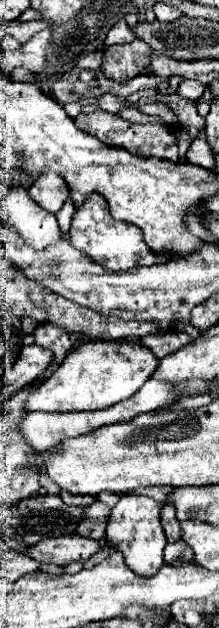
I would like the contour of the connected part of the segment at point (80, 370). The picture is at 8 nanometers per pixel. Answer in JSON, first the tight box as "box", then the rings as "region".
{"box":[26,341,158,411],"region":[[[86,341],[72,349],[62,365],[28,395],[26,411],[96,411],[132,397],[158,369],[158,357],[138,341]]]}

